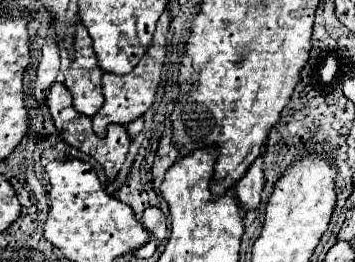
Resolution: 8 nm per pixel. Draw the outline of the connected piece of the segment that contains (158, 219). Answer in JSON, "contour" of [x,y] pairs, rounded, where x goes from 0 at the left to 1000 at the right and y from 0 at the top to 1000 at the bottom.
{"contour":[[[417,786],[417,802],[406,802],[394,847],[406,855],[406,870],[417,870],[445,908],[445,924],[462,916],[462,901],[468,901],[468,824],[445,786]]]}

